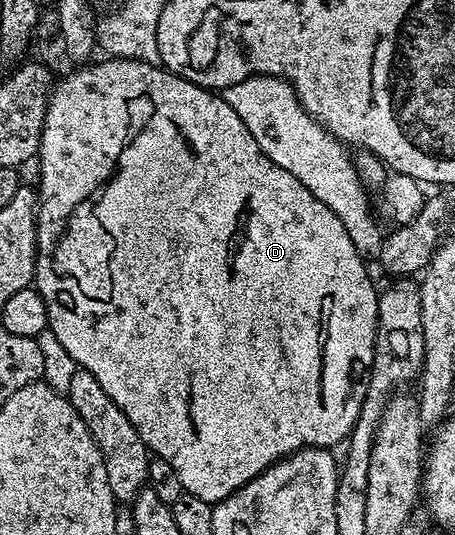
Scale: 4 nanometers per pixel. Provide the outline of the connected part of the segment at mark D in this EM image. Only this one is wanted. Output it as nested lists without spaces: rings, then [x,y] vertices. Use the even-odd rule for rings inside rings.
[[[105,57],[105,58],[102,58],[102,60],[103,60],[103,61],[102,61],[102,63],[95,63],[95,62],[96,62],[96,61],[93,61],[93,62],[90,62],[90,63],[89,63],[89,64],[88,64],[88,65],[81,65],[81,66],[78,66],[78,67],[77,67],[77,68],[76,68],[76,70],[75,70],[75,71],[77,71],[77,72],[75,72],[75,73],[74,73],[74,75],[69,75],[69,76],[67,76],[67,77],[66,77],[66,79],[61,79],[61,78],[58,78],[58,79],[57,79],[57,80],[56,80],[56,83],[55,83],[55,86],[54,86],[54,88],[53,88],[53,90],[52,90],[52,92],[51,92],[51,94],[50,94],[50,96],[49,96],[49,104],[48,104],[48,105],[47,105],[47,113],[46,113],[46,114],[45,114],[45,120],[44,120],[44,121],[43,121],[43,133],[42,133],[42,134],[41,134],[41,149],[40,149],[40,152],[39,152],[39,160],[40,160],[40,159],[41,159],[41,187],[40,187],[40,186],[39,186],[39,198],[38,198],[38,200],[37,200],[37,205],[36,205],[36,208],[35,208],[35,210],[36,210],[36,212],[37,212],[37,260],[36,260],[36,261],[35,261],[35,273],[34,273],[34,274],[33,274],[33,278],[34,278],[34,280],[35,280],[35,289],[36,289],[36,291],[38,291],[38,292],[39,292],[39,294],[41,294],[41,296],[42,296],[42,297],[43,297],[43,305],[47,305],[47,321],[48,321],[48,322],[49,322],[49,326],[48,326],[48,328],[47,328],[47,330],[49,330],[49,331],[50,331],[50,332],[51,332],[51,333],[55,333],[55,338],[57,338],[57,340],[58,340],[58,341],[59,341],[59,342],[60,342],[60,343],[61,343],[61,344],[62,344],[62,345],[63,345],[63,349],[67,349],[67,353],[71,353],[71,357],[72,357],[72,358],[73,358],[73,359],[74,359],[74,360],[75,360],[75,362],[76,362],[76,363],[77,363],[77,366],[78,366],[78,368],[80,368],[80,370],[83,370],[83,371],[86,371],[86,372],[87,372],[87,373],[91,373],[91,377],[95,377],[95,381],[99,381],[99,385],[103,385],[103,389],[104,389],[104,391],[106,391],[106,392],[107,392],[107,397],[111,397],[111,401],[115,401],[115,405],[119,405],[119,409],[123,409],[123,413],[127,413],[127,421],[131,421],[131,425],[135,425],[135,433],[139,433],[139,437],[143,437],[143,441],[144,441],[144,442],[145,442],[145,444],[146,444],[146,445],[147,445],[147,446],[148,446],[148,447],[149,447],[149,450],[150,450],[150,452],[152,452],[152,454],[153,454],[153,455],[154,455],[154,456],[156,456],[156,458],[159,458],[159,459],[162,459],[162,460],[163,460],[163,461],[167,461],[167,465],[171,465],[171,469],[175,469],[175,474],[176,474],[176,475],[177,475],[177,476],[178,476],[178,477],[179,477],[179,481],[180,481],[180,482],[181,482],[181,489],[182,489],[182,492],[184,492],[184,494],[186,494],[186,495],[194,495],[194,496],[195,496],[195,497],[200,497],[200,499],[201,499],[201,500],[203,500],[203,501],[207,501],[207,502],[208,502],[208,503],[211,503],[211,504],[215,504],[215,503],[218,503],[218,502],[219,502],[219,501],[223,501],[223,500],[224,500],[224,499],[226,499],[226,498],[227,498],[227,497],[231,497],[231,493],[235,493],[235,492],[236,492],[236,491],[237,491],[237,490],[238,490],[238,489],[239,489],[239,488],[241,488],[241,487],[242,487],[242,486],[243,486],[243,485],[247,485],[247,481],[251,481],[251,480],[252,480],[252,479],[254,479],[254,478],[255,478],[255,477],[259,477],[259,473],[263,473],[263,472],[264,472],[264,471],[265,471],[265,470],[266,470],[266,469],[268,469],[268,467],[270,467],[270,466],[271,466],[271,465],[272,465],[272,463],[277,463],[277,462],[279,462],[279,460],[281,460],[281,459],[285,459],[285,458],[287,458],[287,457],[288,457],[288,456],[289,456],[289,455],[290,455],[290,453],[292,453],[292,452],[293,452],[293,451],[297,451],[297,450],[298,450],[298,449],[300,449],[300,448],[301,448],[301,447],[328,447],[328,448],[330,448],[330,449],[333,449],[333,448],[336,448],[336,446],[335,446],[335,445],[336,445],[336,443],[338,443],[338,445],[341,445],[341,444],[344,444],[344,443],[345,443],[345,442],[346,442],[346,440],[348,440],[348,437],[349,437],[349,434],[350,434],[350,433],[352,433],[352,431],[353,431],[353,426],[354,426],[354,425],[355,425],[355,421],[356,421],[356,420],[357,420],[357,418],[358,418],[358,417],[359,417],[359,409],[360,409],[360,408],[361,408],[361,406],[362,406],[362,405],[363,405],[363,401],[364,401],[364,400],[365,400],[365,385],[366,385],[366,382],[367,382],[367,380],[368,380],[368,378],[369,378],[369,368],[370,368],[370,367],[372,367],[372,366],[373,366],[373,346],[374,346],[374,345],[375,345],[375,337],[376,337],[376,336],[377,336],[377,296],[378,296],[378,294],[379,294],[379,291],[378,291],[378,288],[376,288],[376,289],[375,289],[375,288],[373,288],[373,279],[372,279],[372,277],[371,277],[371,276],[369,276],[369,271],[368,271],[368,269],[367,269],[367,268],[365,268],[365,266],[367,266],[367,263],[366,263],[366,260],[365,260],[365,259],[364,259],[364,258],[363,258],[363,257],[362,257],[362,256],[361,256],[361,254],[359,254],[359,252],[357,252],[357,250],[356,250],[356,249],[355,249],[355,245],[351,245],[351,237],[347,237],[347,229],[343,229],[343,221],[339,221],[339,217],[335,217],[335,213],[331,213],[331,209],[327,209],[327,205],[323,205],[323,201],[319,201],[319,197],[315,197],[315,193],[311,193],[311,189],[307,189],[307,185],[303,185],[303,181],[299,181],[299,177],[294,177],[294,175],[293,175],[293,174],[292,174],[292,173],[287,173],[287,169],[279,169],[279,165],[275,165],[275,161],[271,161],[271,157],[267,157],[267,156],[266,156],[266,155],[265,155],[265,154],[264,154],[264,153],[263,153],[263,149],[259,149],[259,145],[255,145],[255,137],[251,137],[251,133],[250,133],[250,131],[248,131],[248,130],[247,130],[247,125],[243,125],[243,121],[242,121],[242,120],[241,120],[241,119],[240,119],[240,117],[239,117],[239,113],[235,113],[235,109],[231,109],[231,105],[227,105],[227,101],[226,101],[226,100],[225,100],[225,99],[224,99],[224,97],[222,97],[222,96],[221,96],[221,95],[220,95],[220,94],[218,94],[218,92],[217,92],[217,91],[216,91],[216,90],[213,90],[213,89],[210,89],[210,88],[208,88],[208,87],[200,87],[200,86],[199,86],[199,85],[195,85],[195,84],[194,84],[194,83],[192,83],[192,82],[191,82],[191,81],[187,81],[187,80],[186,80],[186,79],[185,79],[185,78],[183,78],[183,76],[181,76],[181,75],[177,75],[177,74],[175,74],[175,73],[174,73],[174,71],[167,71],[167,70],[165,70],[165,68],[164,68],[164,66],[161,66],[161,65],[158,65],[158,64],[157,64],[157,63],[156,63],[156,62],[153,62],[153,61],[146,61],[146,60],[144,60],[144,59],[115,59],[115,58],[112,58],[112,57]]]

